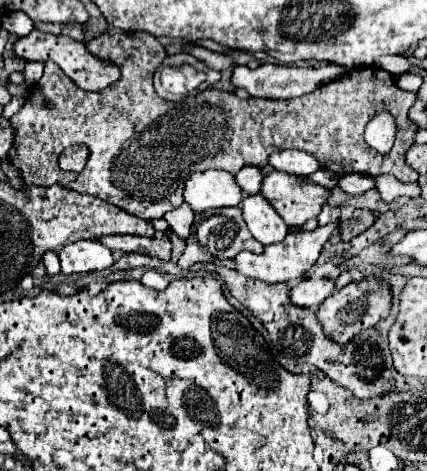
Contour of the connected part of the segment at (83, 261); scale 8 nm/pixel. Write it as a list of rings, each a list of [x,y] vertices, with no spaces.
[[[87,239],[63,247],[59,253],[59,261],[61,261],[61,271],[65,275],[71,275],[71,273],[109,269],[113,265],[113,255],[97,239]]]

